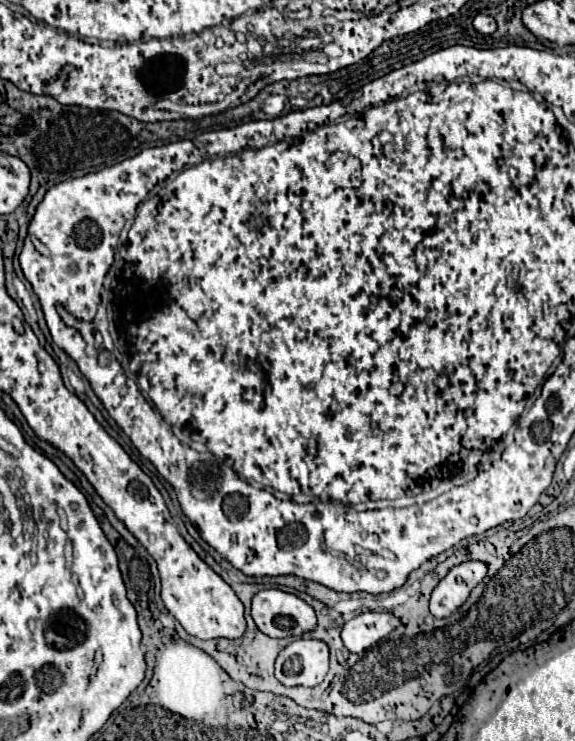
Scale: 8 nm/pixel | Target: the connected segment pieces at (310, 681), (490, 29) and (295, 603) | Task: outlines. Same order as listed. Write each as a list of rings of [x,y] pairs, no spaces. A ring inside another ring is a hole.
[[[296,639],[286,645],[276,659],[276,677],[280,683],[294,687],[314,687],[328,673],[328,645],[320,639]]]
[[[478,13],[474,17],[474,29],[482,35],[490,35],[496,31],[497,24],[494,22],[494,19],[490,15],[484,15],[484,13]]]
[[[262,589],[252,597],[252,619],[256,627],[270,637],[300,637],[304,631],[316,627],[316,615],[310,605],[298,599],[292,593],[284,593],[280,589]]]

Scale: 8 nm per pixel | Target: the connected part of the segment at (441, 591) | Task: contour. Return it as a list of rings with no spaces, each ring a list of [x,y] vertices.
[[[464,561],[452,567],[436,585],[430,597],[430,613],[434,617],[448,617],[470,595],[470,591],[486,577],[486,565],[480,561]]]

